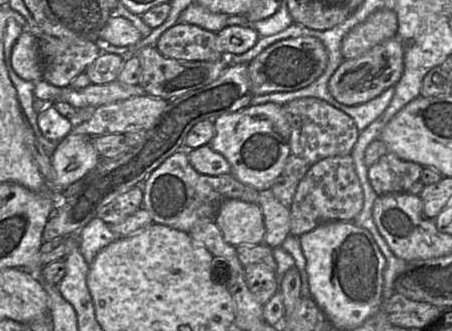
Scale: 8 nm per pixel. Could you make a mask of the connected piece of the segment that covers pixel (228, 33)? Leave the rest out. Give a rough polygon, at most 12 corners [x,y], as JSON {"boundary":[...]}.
{"boundary":[[226,26],[217,32],[223,55],[241,55],[260,39],[252,27]]}

